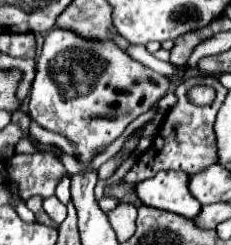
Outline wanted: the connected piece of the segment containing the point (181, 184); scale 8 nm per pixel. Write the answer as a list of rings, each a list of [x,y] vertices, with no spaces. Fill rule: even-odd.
[[[160,171],[150,179],[136,185],[138,199],[162,211],[170,211],[182,217],[196,217],[202,205],[188,193],[188,175],[182,171]]]

